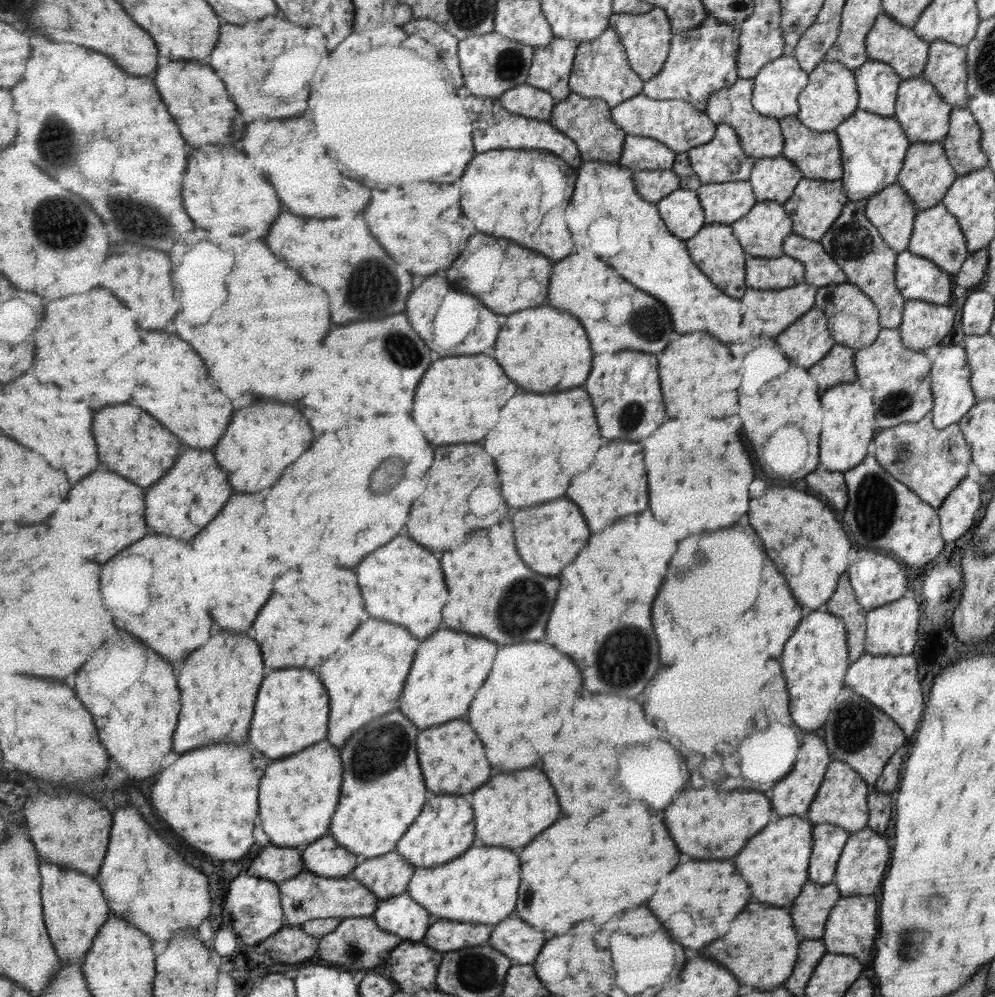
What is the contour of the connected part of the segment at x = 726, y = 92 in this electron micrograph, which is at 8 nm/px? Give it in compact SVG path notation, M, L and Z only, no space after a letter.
M738 78L729 88L721 88L706 101L705 114L718 124L731 125L734 132L740 138L743 152L757 160L763 157L776 157L783 150L783 138L779 129L778 120L775 117L767 117L755 111L752 105L754 80Z

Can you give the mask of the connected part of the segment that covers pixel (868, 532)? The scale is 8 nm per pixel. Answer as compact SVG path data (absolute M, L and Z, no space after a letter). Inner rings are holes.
M871 447L857 466L842 472L842 475L847 495L843 522L857 544L863 548L889 550L890 556L913 568L927 564L941 552L943 540L936 509L919 499L907 485L887 474L877 464Z

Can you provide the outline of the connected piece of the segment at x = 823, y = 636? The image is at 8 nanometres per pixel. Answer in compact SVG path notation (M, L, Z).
M822 609L801 618L795 632L787 638L781 652L781 670L783 670L787 694L789 694L789 715L795 726L803 732L815 731L824 724L829 711L835 704L835 696L844 689L845 670L850 665L847 658L849 655L847 655L847 637L845 637L843 621Z

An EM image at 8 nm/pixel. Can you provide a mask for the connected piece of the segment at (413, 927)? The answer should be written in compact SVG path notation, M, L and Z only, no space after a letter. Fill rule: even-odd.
M408 892L381 900L373 917L387 932L413 942L423 942L433 923L429 911Z

